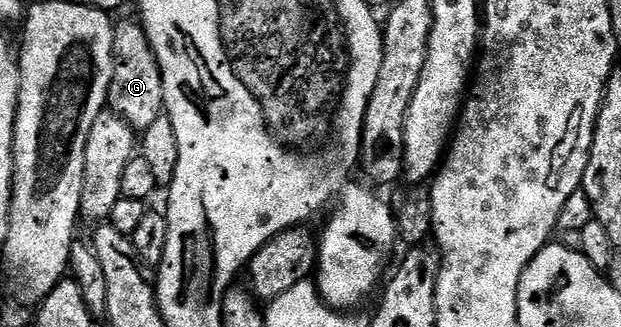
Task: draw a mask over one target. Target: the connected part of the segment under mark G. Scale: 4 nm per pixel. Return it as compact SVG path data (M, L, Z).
M135 17L117 21L114 32L114 72L108 89L108 106L111 113L125 118L137 132L154 124L164 113L164 85L156 53L150 48L144 26Z

